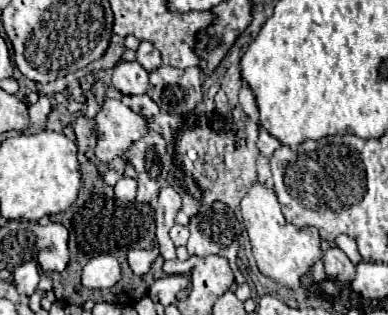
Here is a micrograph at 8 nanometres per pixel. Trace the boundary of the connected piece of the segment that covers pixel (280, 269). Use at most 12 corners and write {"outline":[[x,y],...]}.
{"outline":[[256,182],[240,204],[258,270],[286,288],[322,256],[318,230]]}

